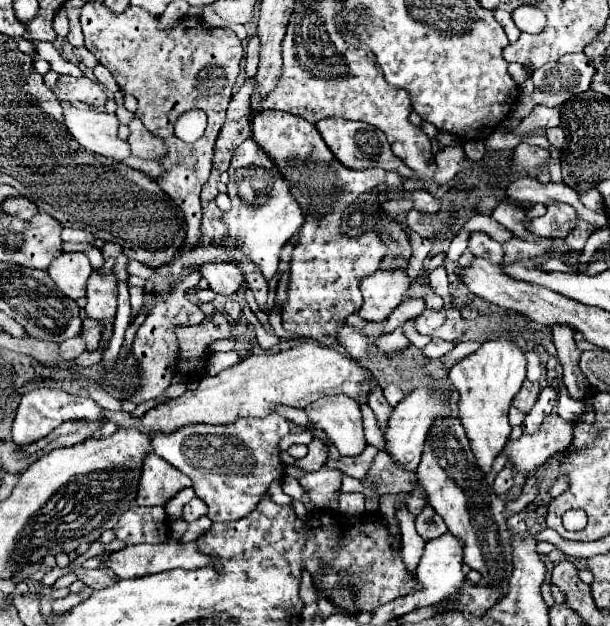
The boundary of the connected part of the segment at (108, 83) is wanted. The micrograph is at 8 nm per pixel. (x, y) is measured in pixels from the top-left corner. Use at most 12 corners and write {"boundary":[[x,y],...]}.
{"boundary":[[103,65],[93,69],[93,75],[103,87],[113,93],[119,85]]}

